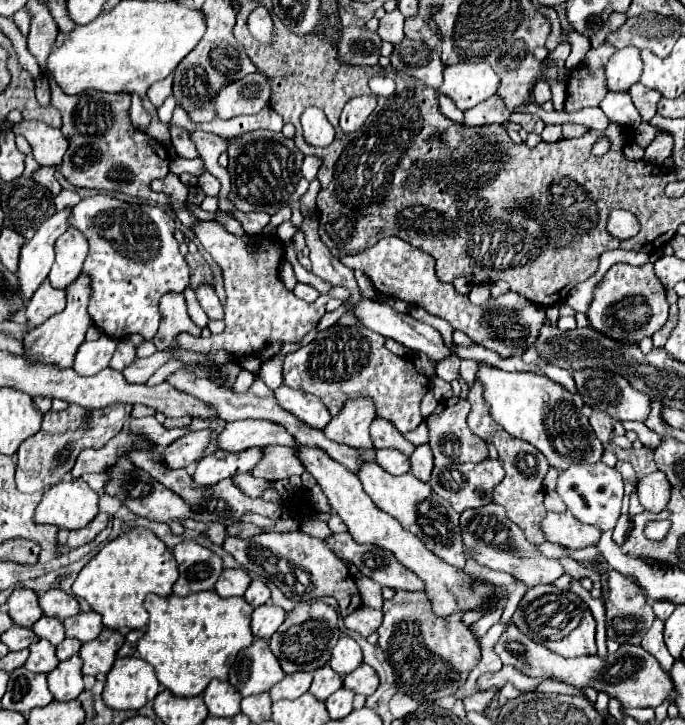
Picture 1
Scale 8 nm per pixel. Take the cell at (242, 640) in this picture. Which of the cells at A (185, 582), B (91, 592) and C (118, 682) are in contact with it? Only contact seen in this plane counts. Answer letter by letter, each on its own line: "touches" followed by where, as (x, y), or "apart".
A: touches (191, 593)
B: touches (147, 610)
C: touches (153, 669)

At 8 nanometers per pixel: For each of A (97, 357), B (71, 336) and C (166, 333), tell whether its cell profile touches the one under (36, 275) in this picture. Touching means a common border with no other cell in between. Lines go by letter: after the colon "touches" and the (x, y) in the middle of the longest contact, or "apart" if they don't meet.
A: apart
B: apart
C: apart

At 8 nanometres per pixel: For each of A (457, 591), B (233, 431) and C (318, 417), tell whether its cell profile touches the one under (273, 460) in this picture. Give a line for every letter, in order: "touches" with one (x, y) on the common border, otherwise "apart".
A: touches (301, 459)
B: touches (279, 444)
C: apart

